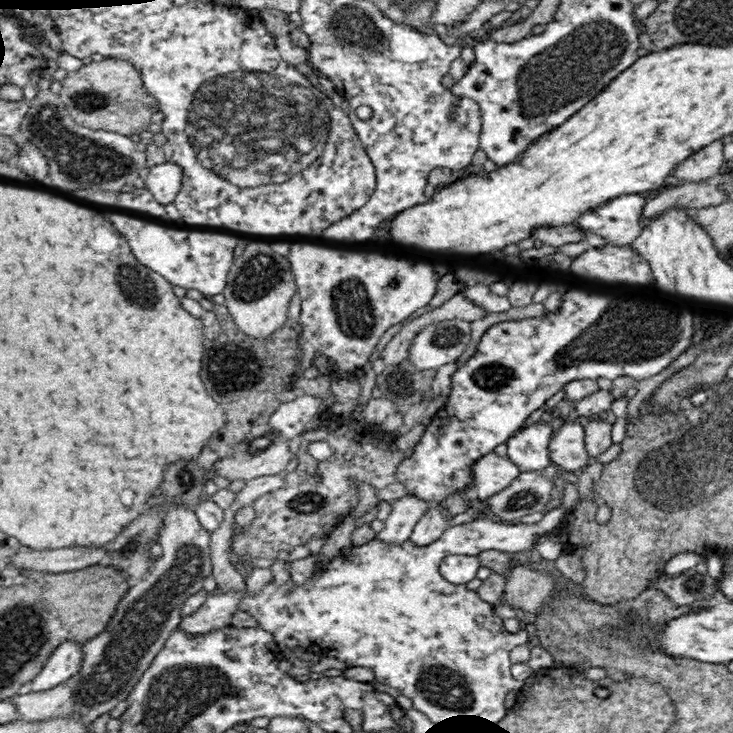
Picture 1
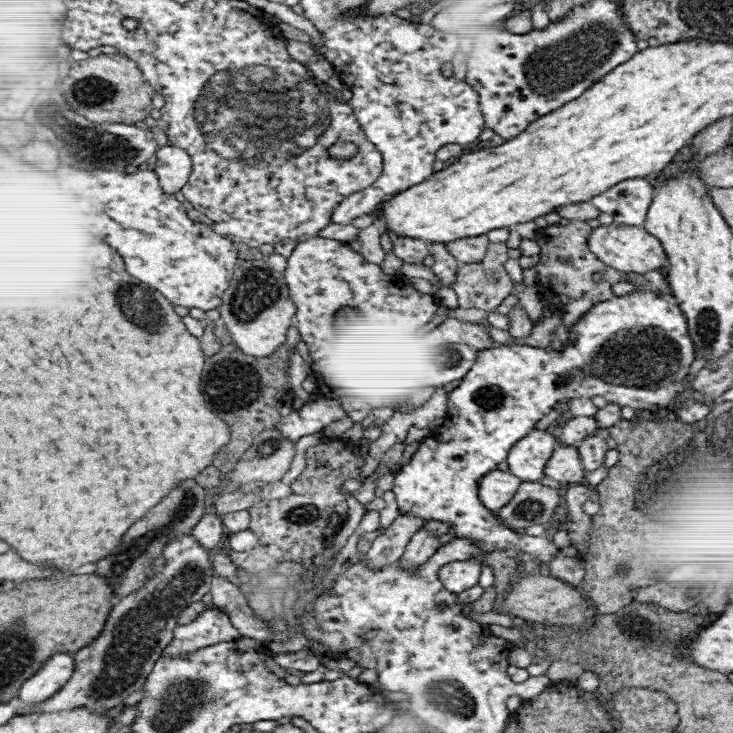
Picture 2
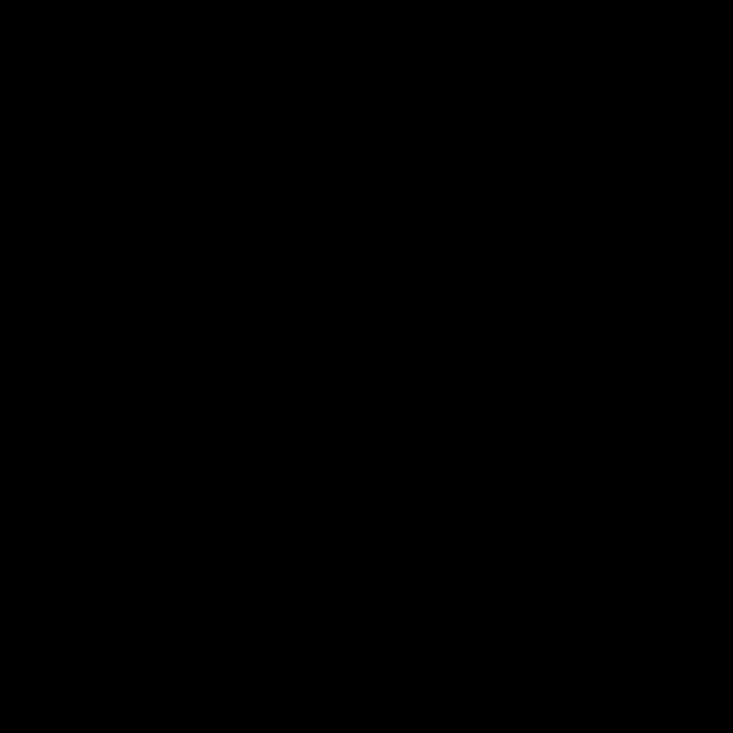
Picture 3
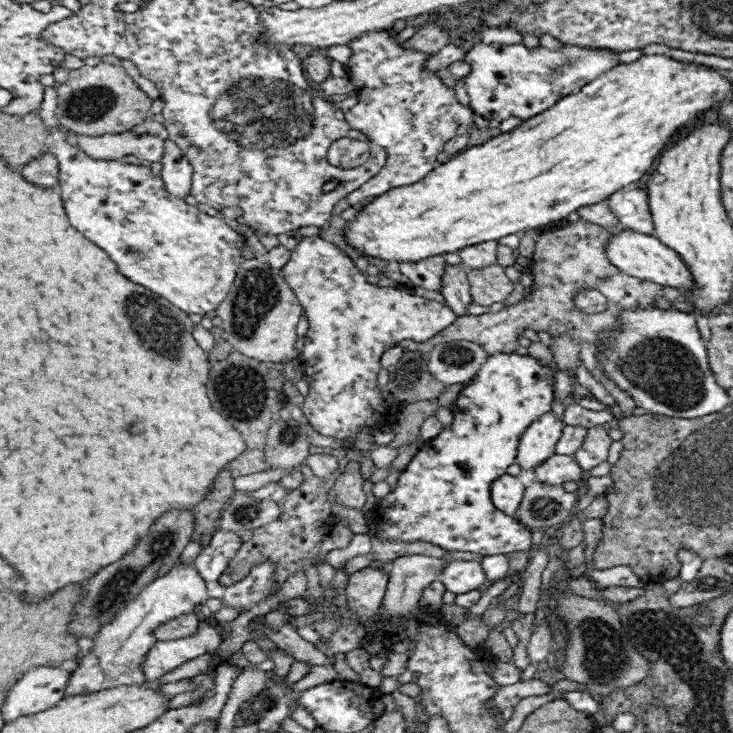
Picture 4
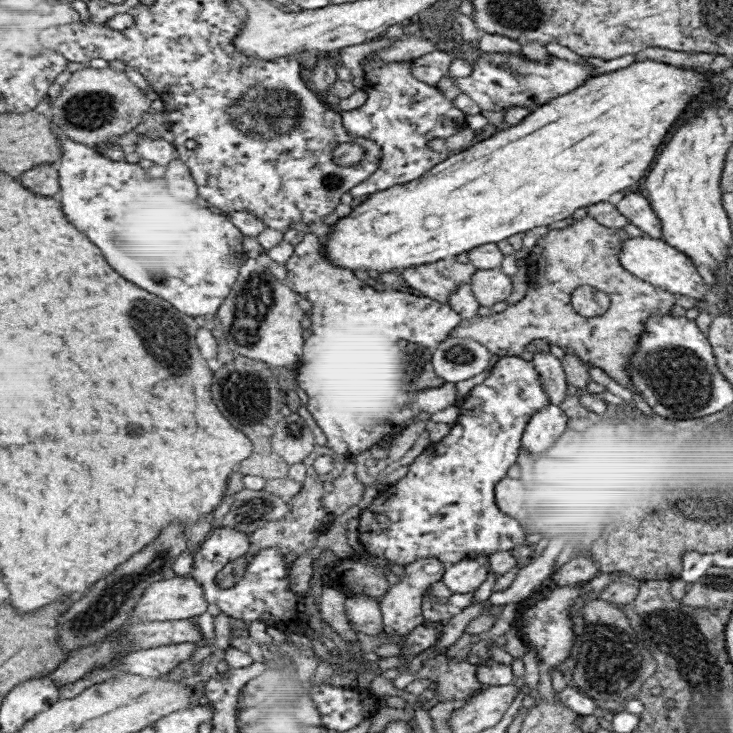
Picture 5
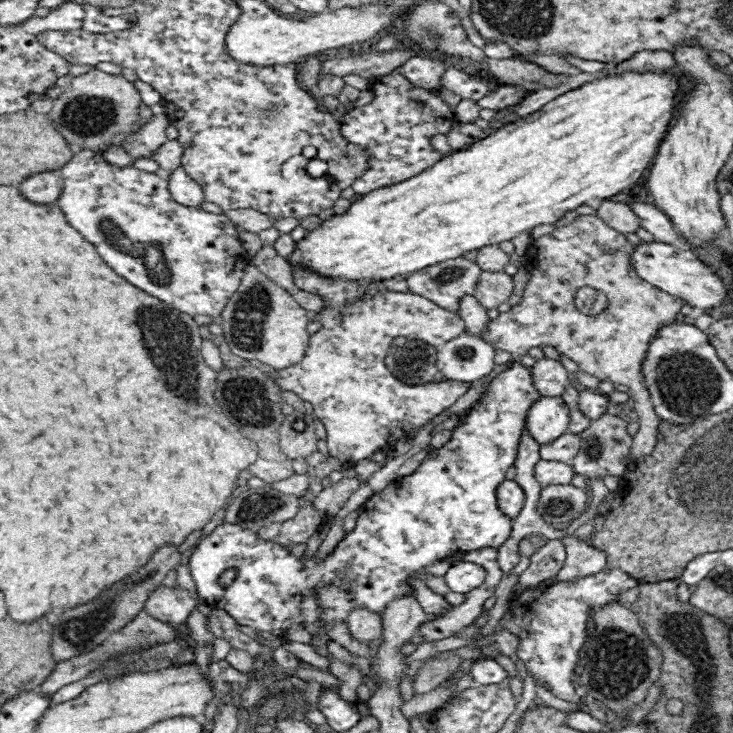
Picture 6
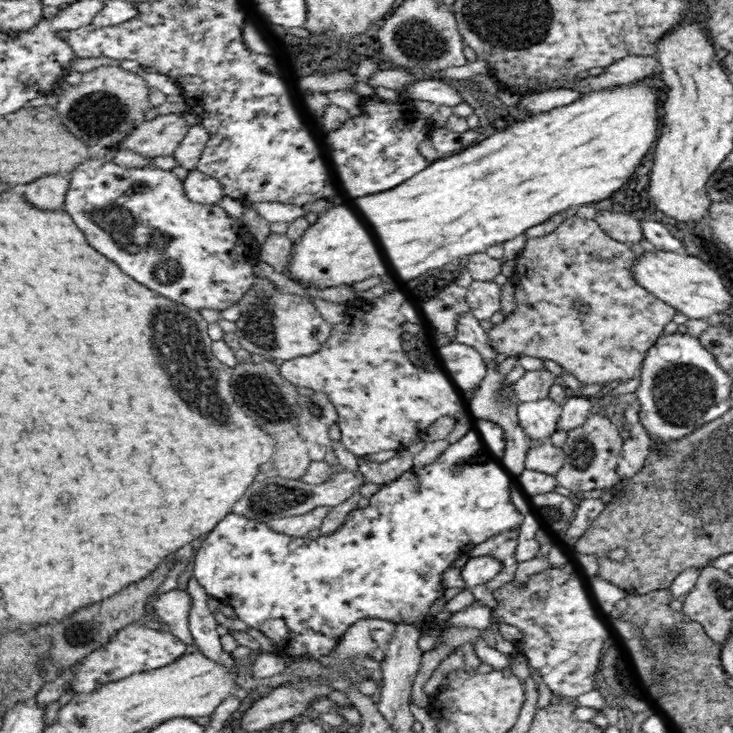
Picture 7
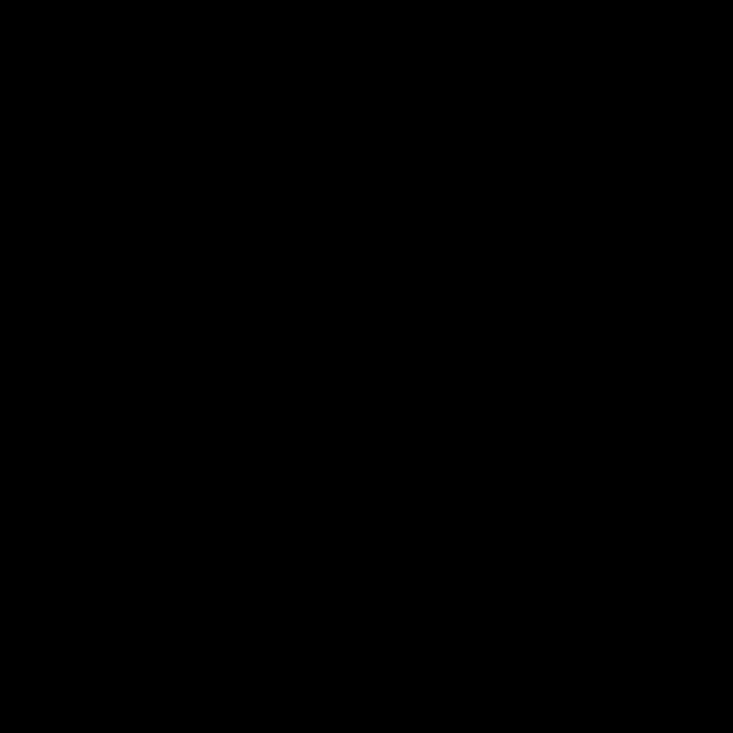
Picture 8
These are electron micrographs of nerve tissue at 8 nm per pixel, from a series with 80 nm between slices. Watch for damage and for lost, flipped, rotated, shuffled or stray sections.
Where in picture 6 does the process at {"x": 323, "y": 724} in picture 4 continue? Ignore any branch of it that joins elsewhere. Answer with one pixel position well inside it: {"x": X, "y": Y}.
{"x": 341, "y": 716}

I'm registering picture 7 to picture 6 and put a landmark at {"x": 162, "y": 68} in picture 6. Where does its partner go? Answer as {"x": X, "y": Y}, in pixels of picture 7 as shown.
{"x": 179, "y": 58}

